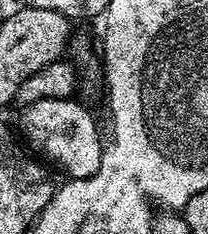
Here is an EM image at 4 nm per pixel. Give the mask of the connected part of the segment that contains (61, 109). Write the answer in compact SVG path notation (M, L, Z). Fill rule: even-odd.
M73 97L39 99L24 106L20 112L21 129L29 140L28 148L34 154L50 157L63 172L69 173L65 175L70 178L95 175L103 148L103 133L97 130L97 121L87 106L80 105Z

